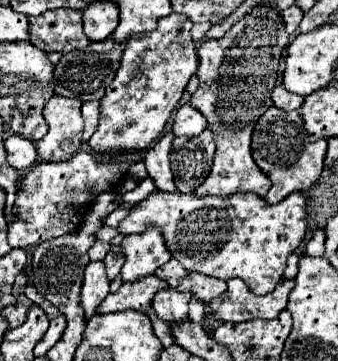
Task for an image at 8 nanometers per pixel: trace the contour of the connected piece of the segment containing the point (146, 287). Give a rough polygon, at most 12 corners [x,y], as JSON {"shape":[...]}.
{"shape":[[155,275],[123,283],[97,313],[143,311],[167,283]]}

